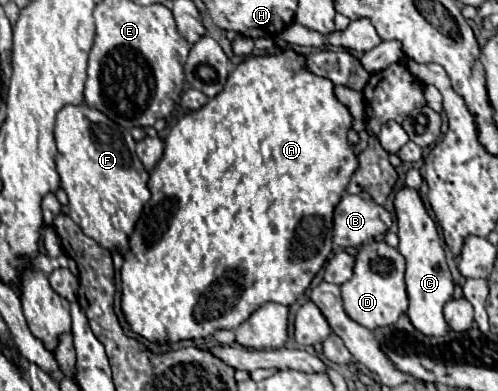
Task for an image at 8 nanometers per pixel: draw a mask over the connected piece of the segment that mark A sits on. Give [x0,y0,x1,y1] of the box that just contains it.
[121,50,357,344]

